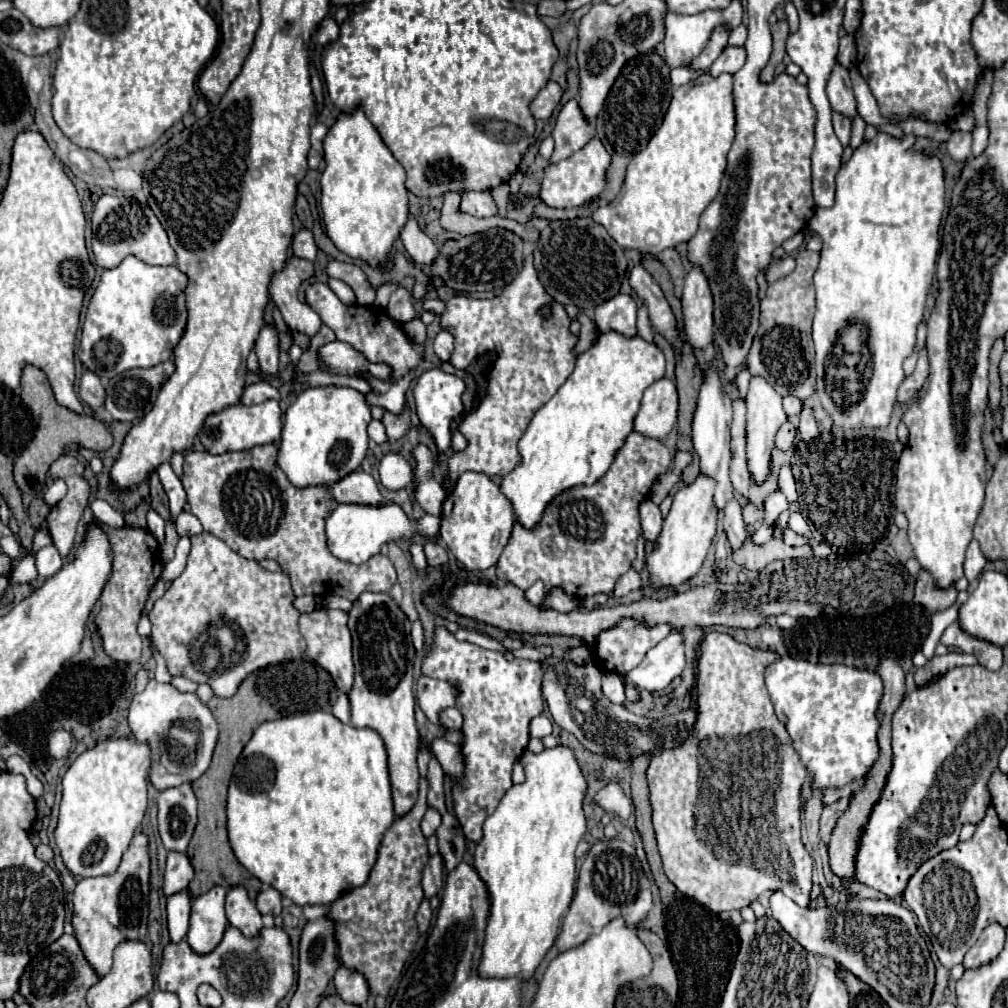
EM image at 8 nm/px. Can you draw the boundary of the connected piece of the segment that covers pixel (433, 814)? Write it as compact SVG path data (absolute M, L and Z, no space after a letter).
M428 809L426 811L426 815L424 815L424 819L422 819L422 835L424 837L430 837L430 835L434 835L434 831L438 829L438 825L440 825L440 813L436 811L436 809Z

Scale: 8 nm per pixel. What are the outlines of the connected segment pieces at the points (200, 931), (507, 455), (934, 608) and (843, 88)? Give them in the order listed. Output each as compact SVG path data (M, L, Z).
M212 887L208 893L192 901L190 929L186 941L198 955L210 953L224 937L224 931L228 927L228 919L224 915L224 901L224 887Z
M532 255L524 259L516 279L508 283L498 297L478 301L456 295L446 301L440 327L448 329L454 337L454 353L450 363L456 369L466 369L478 355L486 351L496 353L492 371L488 375L486 397L460 423L462 435L468 439L468 447L448 459L450 479L444 483L446 491L452 491L456 479L464 471L500 477L512 471L512 467L520 463L516 449L520 431L526 429L530 417L560 389L560 385L574 371L576 337L568 331L570 319L564 307L556 307L556 303L552 303L552 319L542 319L538 315L538 309L550 303L552 299L544 295L544 287L536 279Z
M920 571L914 603L922 605L928 613L938 613L938 611L948 609L956 601L956 595L958 595L956 587L952 587L952 591L936 591L932 577L926 571Z
M836 63L830 79L828 79L828 99L834 111L846 115L848 119L856 117L856 99L852 93L852 83L848 77L848 71Z

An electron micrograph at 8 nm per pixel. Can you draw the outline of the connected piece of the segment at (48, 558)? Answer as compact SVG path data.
M48 545L36 553L36 569L42 577L52 577L62 567L62 557L54 545Z

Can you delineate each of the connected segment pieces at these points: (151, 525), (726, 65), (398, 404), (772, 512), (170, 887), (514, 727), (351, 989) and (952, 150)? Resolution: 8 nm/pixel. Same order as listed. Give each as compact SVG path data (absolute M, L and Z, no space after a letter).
M148 511L146 523L148 523L148 531L158 539L158 543L164 543L164 519L156 511Z
M730 47L730 49L724 49L722 55L712 63L710 67L710 75L712 77L718 77L722 73L730 73L734 75L742 65L744 65L744 47Z
M410 371L404 379L400 379L400 383L396 383L396 387L390 387L390 391L388 393L384 393L384 395L378 395L378 393L372 393L372 391L368 391L364 397L366 397L366 403L380 403L380 407L384 407L384 409L388 409L388 411L392 411L392 413L400 413L402 411L402 407L404 407L404 403L406 403L406 389L408 389L408 385L414 381L414 371Z
M776 493L776 495L768 497L764 505L766 505L766 515L764 515L762 525L768 525L770 523L770 527L774 527L778 515L788 507L788 501L786 501L786 495L784 493Z
M176 851L168 853L166 859L166 871L164 871L164 885L162 891L166 897L180 893L188 887L190 879L194 875L194 869L190 865L190 859L186 855L176 855Z
M436 627L432 645L424 655L422 661L422 675L444 679L450 685L458 689L456 695L456 709L462 713L462 759L464 759L464 771L460 777L452 779L452 801L454 801L454 813L464 829L466 839L480 843L482 839L482 823L484 819L496 809L506 789L512 787L512 765L522 757L522 753L528 747L530 731L528 725L534 717L542 715L544 711L544 699L540 691L540 679L542 679L542 667L538 661L528 659L514 659L506 657L498 651L488 651L482 647L476 647L466 641L458 641L452 631L446 627Z
M340 967L334 975L334 987L336 993L342 997L342 1001L352 1005L364 1005L368 999L368 983L364 975L356 975L356 971L348 971L346 967Z
M954 131L952 137L946 143L948 155L954 161L966 161L970 157L970 147L972 147L972 135L970 133L962 133L962 131Z

